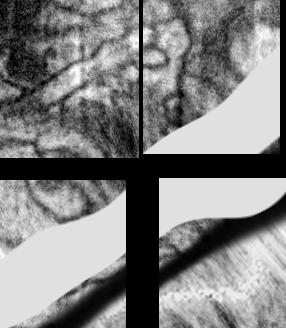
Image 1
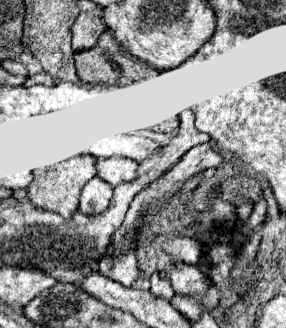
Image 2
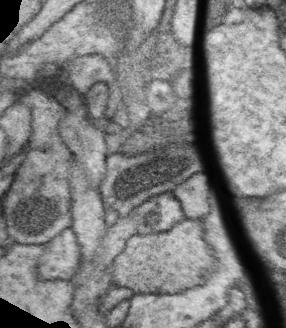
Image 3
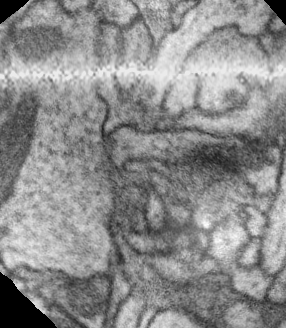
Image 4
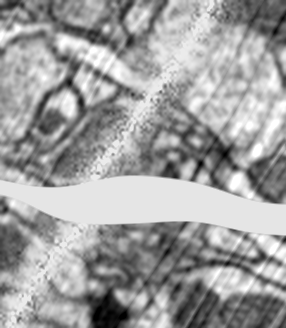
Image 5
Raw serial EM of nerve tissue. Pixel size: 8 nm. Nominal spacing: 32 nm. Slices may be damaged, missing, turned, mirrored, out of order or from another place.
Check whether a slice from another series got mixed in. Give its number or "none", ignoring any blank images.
none

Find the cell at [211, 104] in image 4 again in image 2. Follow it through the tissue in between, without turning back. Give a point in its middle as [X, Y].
[95, 196]

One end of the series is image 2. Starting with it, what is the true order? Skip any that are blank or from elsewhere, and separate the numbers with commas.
2, 4, 1, 3, 5

